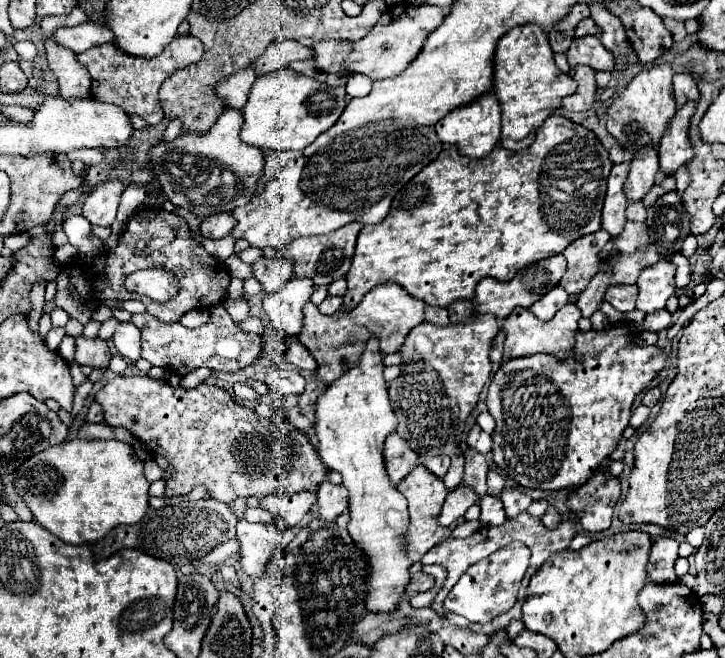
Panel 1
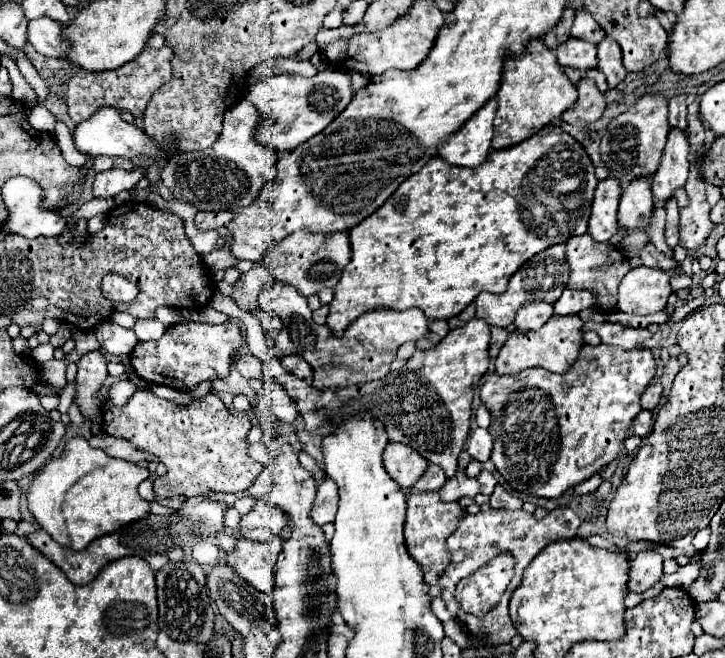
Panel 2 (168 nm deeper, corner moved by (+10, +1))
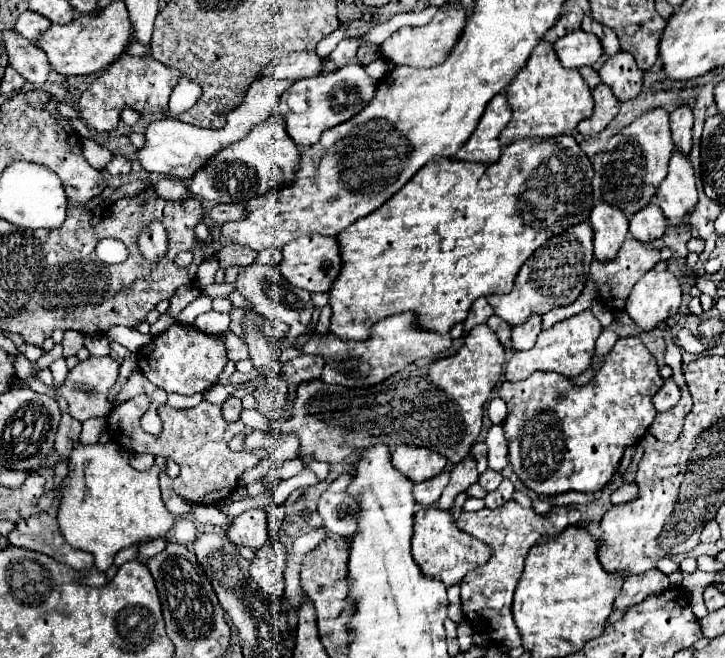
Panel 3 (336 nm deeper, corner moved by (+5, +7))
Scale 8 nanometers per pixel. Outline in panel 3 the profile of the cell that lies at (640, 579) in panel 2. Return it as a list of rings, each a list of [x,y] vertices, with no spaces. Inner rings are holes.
[[[648,570],[646,574],[636,574],[630,578],[624,578],[622,592],[614,600],[614,610],[630,610],[632,606],[644,602],[648,596],[662,594],[670,588],[668,576],[660,570]]]

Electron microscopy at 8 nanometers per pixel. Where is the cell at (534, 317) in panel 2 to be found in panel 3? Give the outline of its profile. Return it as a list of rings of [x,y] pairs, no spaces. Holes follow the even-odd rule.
[[[530,318],[530,322],[526,322],[522,326],[514,326],[512,334],[510,334],[512,348],[516,352],[530,350],[530,346],[536,344],[536,338],[540,334],[540,324],[542,324],[542,318]]]

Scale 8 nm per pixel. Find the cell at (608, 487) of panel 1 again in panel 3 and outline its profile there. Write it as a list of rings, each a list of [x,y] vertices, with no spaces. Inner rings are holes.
[[[622,484],[622,486],[612,494],[612,504],[614,504],[614,506],[626,504],[626,502],[632,502],[634,498],[638,498],[638,486],[634,486],[634,484]]]

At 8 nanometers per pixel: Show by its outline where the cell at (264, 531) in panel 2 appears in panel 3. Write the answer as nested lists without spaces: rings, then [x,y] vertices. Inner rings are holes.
[[[252,508],[240,514],[238,518],[234,518],[226,534],[236,546],[248,546],[252,550],[260,550],[270,540],[266,512],[262,508]]]

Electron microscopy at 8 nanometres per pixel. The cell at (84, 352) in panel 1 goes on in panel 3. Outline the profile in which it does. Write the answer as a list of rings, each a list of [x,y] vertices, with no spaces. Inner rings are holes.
[[[90,356],[86,362],[80,362],[76,368],[70,370],[66,382],[56,392],[62,394],[68,402],[68,414],[80,422],[86,422],[88,418],[106,416],[110,412],[110,400],[108,392],[118,380],[118,362],[110,356]]]

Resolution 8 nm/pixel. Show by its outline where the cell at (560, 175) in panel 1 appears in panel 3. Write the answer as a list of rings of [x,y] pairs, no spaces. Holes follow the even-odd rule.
[[[572,136],[548,138],[548,140],[542,140],[542,142],[540,142],[540,138],[516,140],[508,148],[504,148],[504,152],[500,156],[500,162],[496,162],[496,164],[460,162],[460,160],[446,158],[446,160],[440,160],[436,164],[428,164],[426,168],[420,168],[412,176],[412,180],[404,188],[400,188],[382,208],[378,208],[372,214],[356,220],[352,226],[342,230],[342,234],[338,234],[336,240],[338,240],[338,246],[340,246],[342,270],[340,270],[338,278],[334,280],[334,284],[328,290],[328,294],[330,294],[330,308],[332,308],[330,332],[336,334],[342,340],[364,340],[364,338],[370,338],[370,328],[374,326],[374,322],[380,322],[380,320],[384,320],[384,318],[388,318],[392,314],[402,314],[402,312],[412,312],[416,316],[416,324],[422,330],[440,332],[440,334],[450,332],[450,328],[454,324],[466,320],[468,310],[470,310],[470,306],[474,304],[476,298],[490,296],[490,294],[500,294],[500,292],[510,292],[520,266],[532,256],[532,252],[536,248],[540,248],[546,240],[550,240],[552,236],[556,236],[562,230],[566,230],[566,226],[574,226],[578,222],[588,220],[590,210],[594,206],[592,176],[594,176],[592,164],[590,164],[588,156],[582,152],[582,148],[578,146],[578,142]]]

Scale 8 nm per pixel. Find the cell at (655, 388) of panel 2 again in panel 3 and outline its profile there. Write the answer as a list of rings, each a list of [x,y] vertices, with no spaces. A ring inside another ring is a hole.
[[[670,378],[664,382],[664,386],[658,390],[658,394],[654,396],[654,408],[658,412],[666,412],[670,408],[674,408],[680,400],[680,388],[676,386],[676,382]]]

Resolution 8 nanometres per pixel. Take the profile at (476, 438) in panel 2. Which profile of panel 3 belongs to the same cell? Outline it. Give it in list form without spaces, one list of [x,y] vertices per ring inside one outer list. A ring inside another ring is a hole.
[[[492,426],[486,434],[486,444],[488,444],[488,466],[496,472],[502,472],[510,462],[508,462],[508,440],[504,438],[502,426]]]

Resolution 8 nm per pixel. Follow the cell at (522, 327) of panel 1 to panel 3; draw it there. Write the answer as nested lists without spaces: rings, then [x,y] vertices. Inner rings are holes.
[[[584,310],[568,320],[562,320],[558,324],[554,324],[550,330],[540,332],[538,342],[532,350],[514,352],[510,362],[506,364],[504,376],[508,382],[520,382],[520,380],[526,380],[532,372],[542,370],[542,372],[558,372],[566,378],[574,378],[574,376],[582,374],[592,364],[594,342],[598,340],[602,330],[604,330],[602,324],[594,318],[594,314],[590,310]]]

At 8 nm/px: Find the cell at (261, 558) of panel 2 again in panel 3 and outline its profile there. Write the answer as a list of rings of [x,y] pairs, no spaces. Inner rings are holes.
[[[268,542],[250,562],[250,576],[258,588],[274,598],[284,598],[284,556],[280,542]]]

